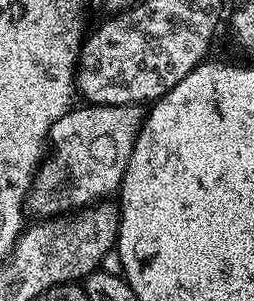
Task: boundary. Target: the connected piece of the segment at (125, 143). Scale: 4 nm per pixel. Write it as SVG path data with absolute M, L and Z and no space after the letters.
M85 103L83 107L69 108L48 132L50 151L43 157L42 167L26 197L27 207L40 215L37 217L60 218L78 212L111 197L108 195L111 192L113 195L124 181L136 135L144 123L145 109L139 104Z

